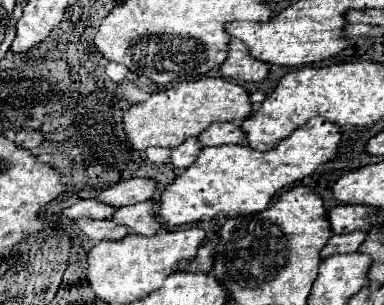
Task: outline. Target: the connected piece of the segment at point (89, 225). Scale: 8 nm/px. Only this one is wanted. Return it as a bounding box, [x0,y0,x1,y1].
[77,218,129,242]

